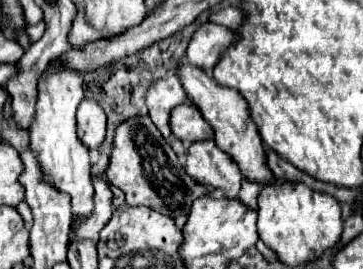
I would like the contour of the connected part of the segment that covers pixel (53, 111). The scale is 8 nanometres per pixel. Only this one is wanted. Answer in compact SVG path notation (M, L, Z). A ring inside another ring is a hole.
M63 72L63 74L51 74L47 78L41 78L39 80L39 98L37 98L37 120L33 122L33 128L29 130L29 138L31 138L31 152L37 154L37 160L39 160L39 166L41 166L41 174L43 174L43 180L53 186L55 190L67 194L71 198L71 214L73 214L73 226L81 220L81 218L87 218L91 212L93 212L93 184L91 184L91 176L89 176L89 170L91 170L91 162L89 162L89 148L79 140L77 136L77 124L75 124L75 112L77 112L77 106L81 104L81 100L85 98L85 90L83 90L83 76L77 74L77 72Z

